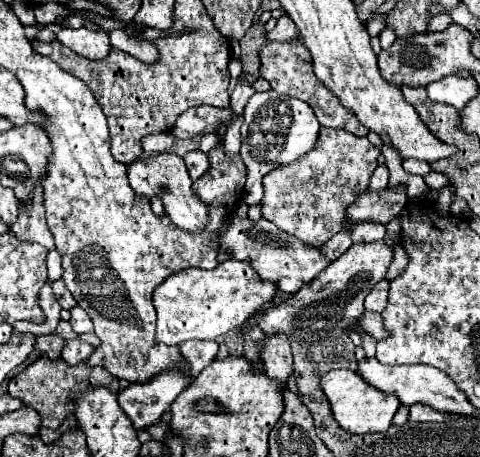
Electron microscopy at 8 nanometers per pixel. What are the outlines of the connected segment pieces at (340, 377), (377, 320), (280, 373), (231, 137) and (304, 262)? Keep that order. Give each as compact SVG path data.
M331 370L321 376L321 388L329 400L333 418L349 434L367 434L367 432L385 432L391 426L391 418L399 408L399 400L393 394L381 394L373 390L357 372L351 370Z
M363 312L363 316L351 326L351 328L355 328L357 332L359 332L359 322L361 322L361 328L369 334L369 336L373 336L375 340L381 340L381 338L387 338L387 332L385 332L385 328L383 328L383 318L380 313L377 312Z
M285 334L269 338L269 346L265 348L265 376L287 384L287 378L291 374L293 374L293 356L289 340L285 338Z
M241 114L229 128L227 128L227 132L225 132L225 152L233 152L233 156L235 154L239 154L239 146L241 146L241 124L243 124L244 117Z
M225 218L217 230L219 246L229 252L235 260L249 260L249 264L257 270L261 280L269 280L279 286L285 294L295 294L301 290L301 286L309 284L321 270L329 266L329 260L319 254L317 248L305 246L303 242L297 242L297 238L289 238L289 234L283 234L273 226L273 222L261 218L261 220L249 220L249 218Z

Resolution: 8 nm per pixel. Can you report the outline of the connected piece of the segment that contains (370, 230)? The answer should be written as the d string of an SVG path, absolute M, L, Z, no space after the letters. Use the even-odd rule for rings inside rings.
M361 222L361 226L357 226L357 230L353 230L351 240L353 240L353 244L363 244L363 242L383 240L383 236L385 236L385 226L377 226L373 222Z

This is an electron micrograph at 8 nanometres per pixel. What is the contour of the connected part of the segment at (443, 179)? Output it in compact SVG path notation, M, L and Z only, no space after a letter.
M431 172L429 176L425 176L425 184L431 190L439 190L439 188L447 186L447 182L449 182L449 178L445 174L441 174L441 172Z

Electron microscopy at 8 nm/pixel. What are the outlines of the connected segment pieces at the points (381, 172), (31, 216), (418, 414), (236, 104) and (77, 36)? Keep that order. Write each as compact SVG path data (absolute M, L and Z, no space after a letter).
M377 166L375 172L373 172L371 178L369 178L367 192L381 192L381 186L387 186L387 180L389 180L389 170L387 170L387 166Z
M37 184L35 192L33 192L31 210L19 208L19 218L11 226L11 230L19 242L37 242L37 244L45 246L47 250L55 248L53 234L49 232L47 222L45 222L45 208L41 206L41 184Z
M414 404L411 406L409 420L411 422L443 422L447 420L447 414L441 414L439 410L433 410L431 406L425 406L425 404Z
M241 76L241 78L237 80L237 86L235 86L233 94L231 94L231 108L233 108L235 116L243 112L243 108L245 108L245 104L249 102L249 98L251 98L253 92L255 92L255 88L245 80L245 76Z
M65 26L57 32L57 40L89 60L101 60L109 52L109 34L101 28L91 30L85 26L81 28Z

